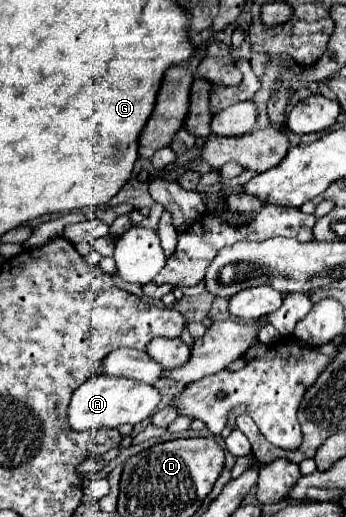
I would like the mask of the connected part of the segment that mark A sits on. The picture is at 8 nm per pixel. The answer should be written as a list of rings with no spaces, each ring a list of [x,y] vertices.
[[[95,375],[89,377],[79,389],[75,389],[69,403],[69,425],[75,431],[91,431],[99,427],[119,427],[123,423],[137,425],[151,417],[161,401],[157,387],[147,383],[137,383],[135,379],[115,377],[115,375]]]

